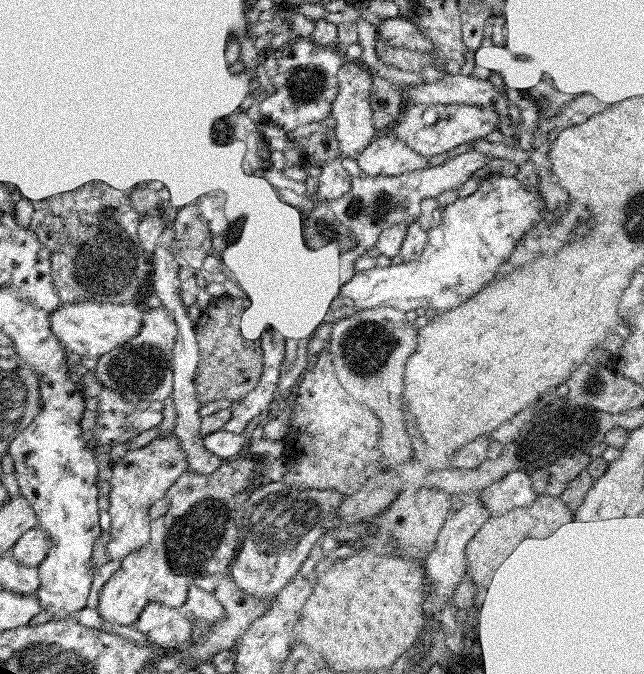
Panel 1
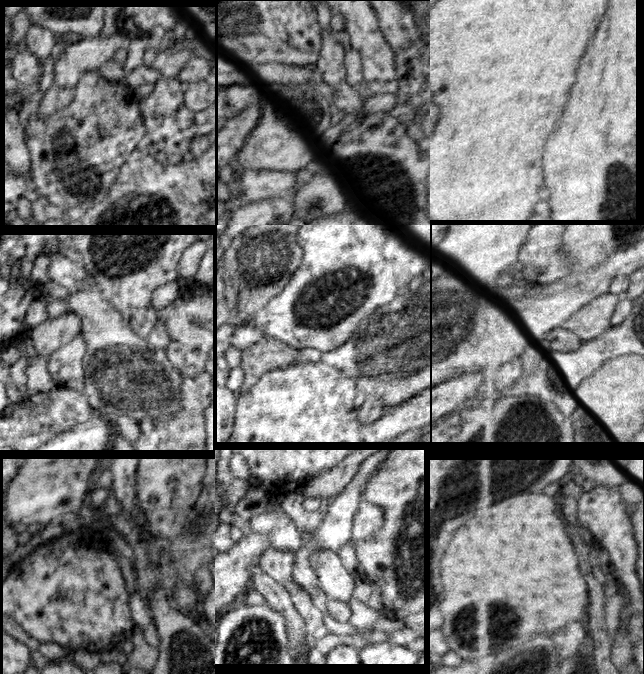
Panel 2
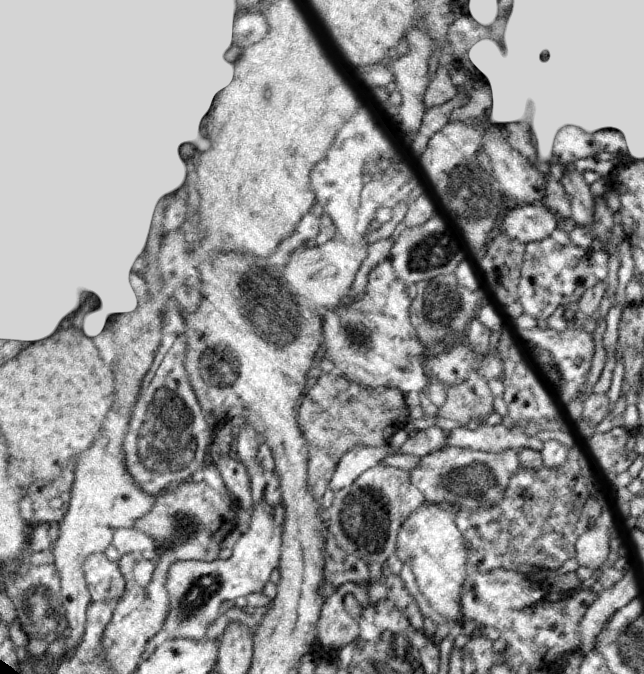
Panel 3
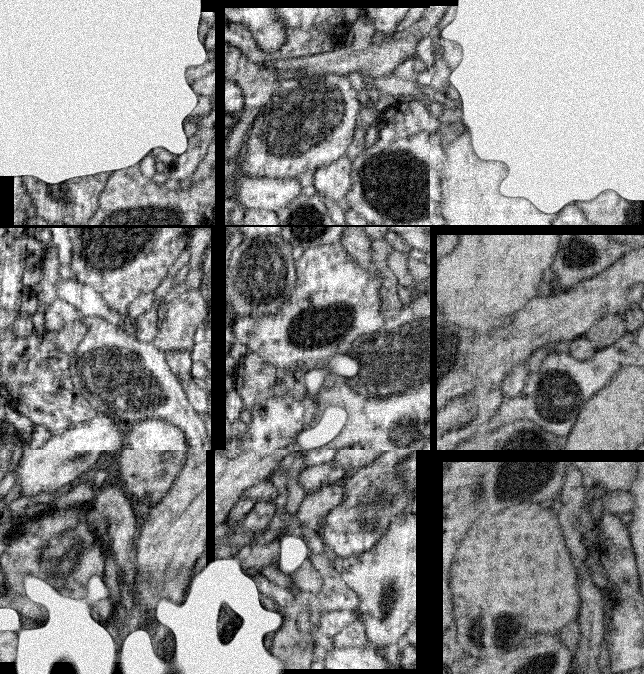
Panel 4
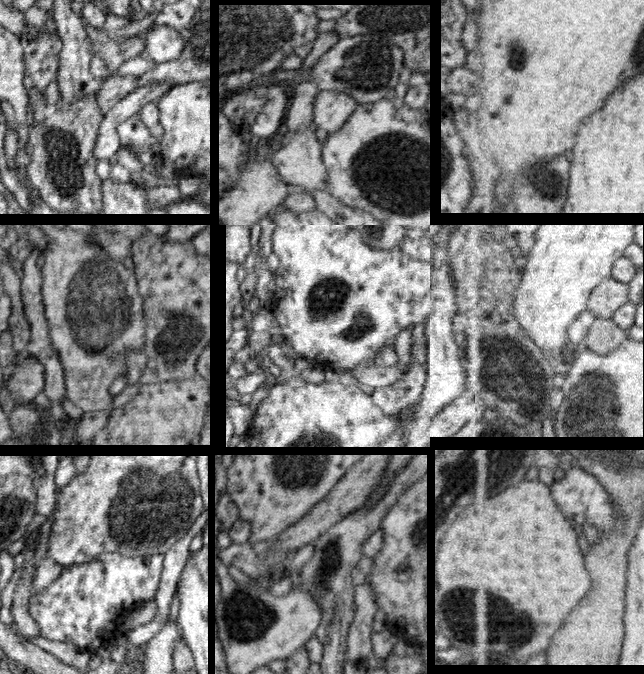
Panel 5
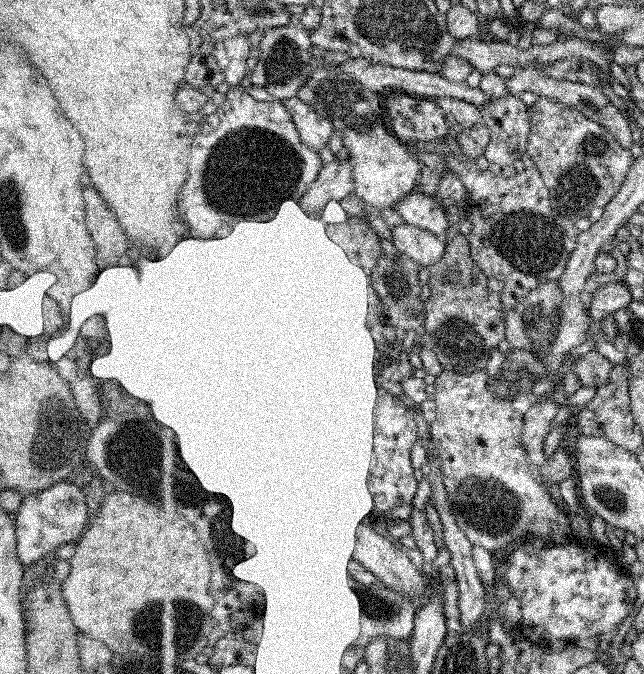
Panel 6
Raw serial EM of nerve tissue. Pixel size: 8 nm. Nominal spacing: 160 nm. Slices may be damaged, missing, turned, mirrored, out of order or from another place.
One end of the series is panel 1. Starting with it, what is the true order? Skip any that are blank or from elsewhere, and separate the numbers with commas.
1, 3, 4, 2, 6, 5

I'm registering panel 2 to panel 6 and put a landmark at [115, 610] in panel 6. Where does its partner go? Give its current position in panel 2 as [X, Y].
[538, 611]

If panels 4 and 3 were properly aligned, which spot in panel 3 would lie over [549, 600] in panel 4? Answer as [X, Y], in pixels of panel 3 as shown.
[2, 397]

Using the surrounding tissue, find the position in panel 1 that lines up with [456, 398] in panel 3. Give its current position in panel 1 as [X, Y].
[215, 254]

